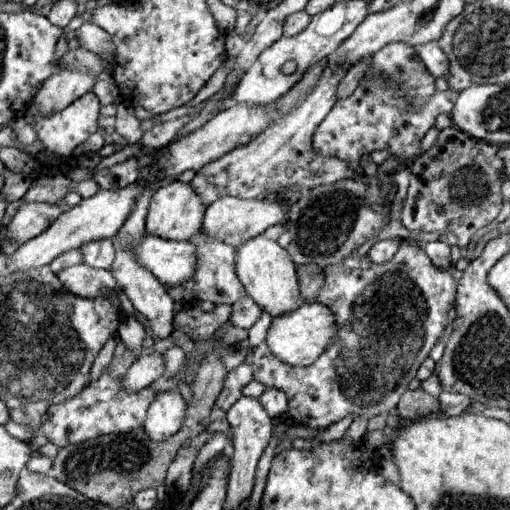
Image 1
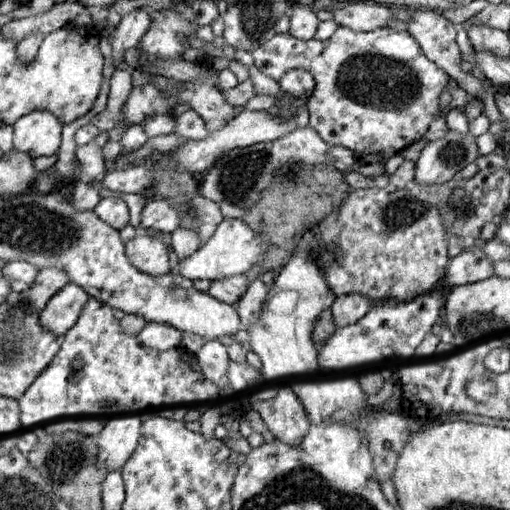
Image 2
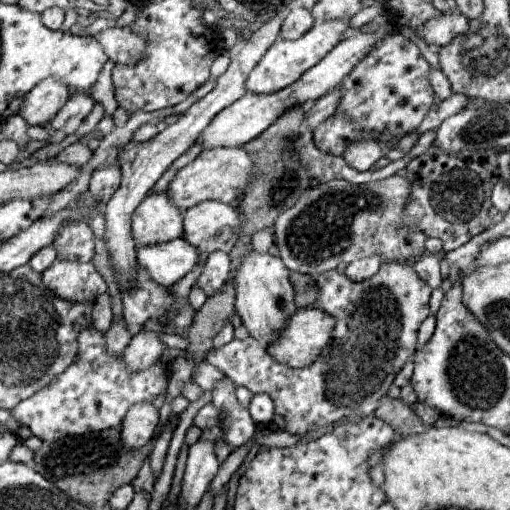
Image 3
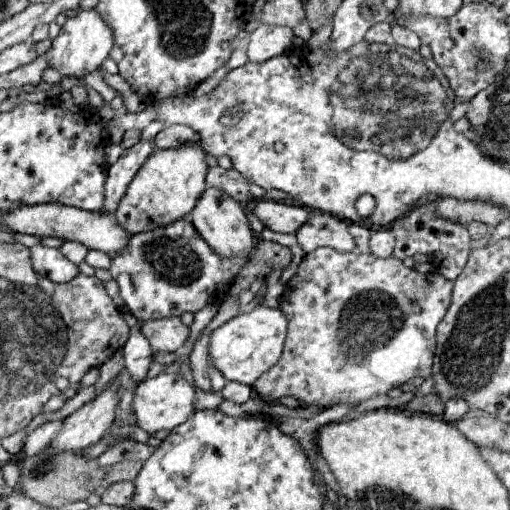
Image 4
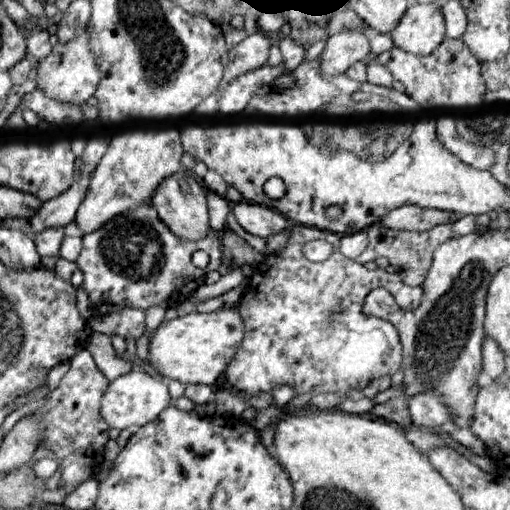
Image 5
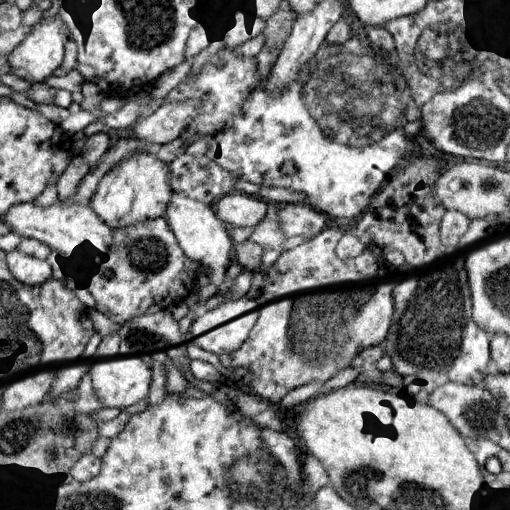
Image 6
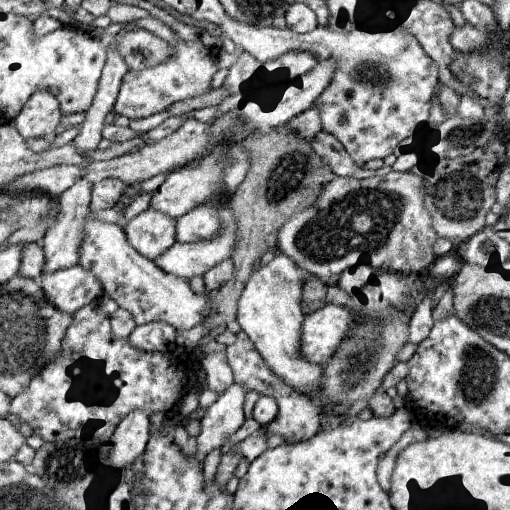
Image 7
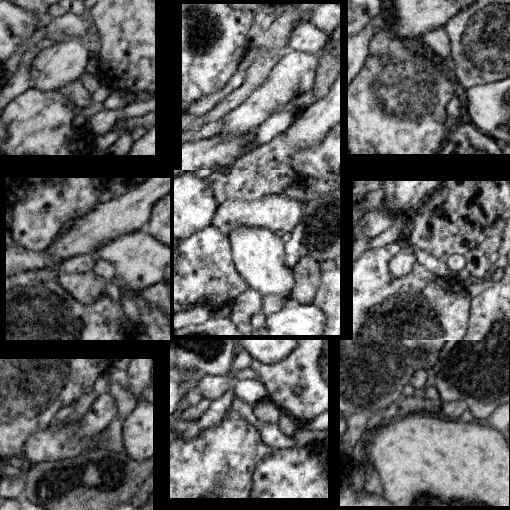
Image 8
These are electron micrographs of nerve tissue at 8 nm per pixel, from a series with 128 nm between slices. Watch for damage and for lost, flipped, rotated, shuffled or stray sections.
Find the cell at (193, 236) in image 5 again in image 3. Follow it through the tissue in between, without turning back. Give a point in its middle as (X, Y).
(266, 299)

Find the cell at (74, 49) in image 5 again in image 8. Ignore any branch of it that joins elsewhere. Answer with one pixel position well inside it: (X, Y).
(59, 67)

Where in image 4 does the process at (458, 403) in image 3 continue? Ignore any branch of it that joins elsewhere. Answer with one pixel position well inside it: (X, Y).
(477, 360)

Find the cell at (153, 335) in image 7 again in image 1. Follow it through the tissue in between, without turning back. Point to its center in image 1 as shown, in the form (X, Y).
(150, 366)

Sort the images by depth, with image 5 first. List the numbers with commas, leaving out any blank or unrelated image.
5, 4, 6, 8, 1, 3, 7, 2

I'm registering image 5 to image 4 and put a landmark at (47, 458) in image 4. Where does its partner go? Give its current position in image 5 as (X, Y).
(9, 454)

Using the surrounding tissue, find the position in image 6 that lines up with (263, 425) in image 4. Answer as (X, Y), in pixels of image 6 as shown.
(228, 401)

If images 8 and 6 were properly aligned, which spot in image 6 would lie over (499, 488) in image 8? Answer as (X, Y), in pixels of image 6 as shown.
(451, 472)

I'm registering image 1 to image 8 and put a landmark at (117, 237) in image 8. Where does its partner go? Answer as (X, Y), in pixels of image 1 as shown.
(111, 228)

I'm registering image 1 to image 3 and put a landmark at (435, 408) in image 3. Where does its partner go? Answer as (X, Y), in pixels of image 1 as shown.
(454, 397)

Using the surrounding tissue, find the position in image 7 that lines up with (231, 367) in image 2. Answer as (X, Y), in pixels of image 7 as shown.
(228, 353)

